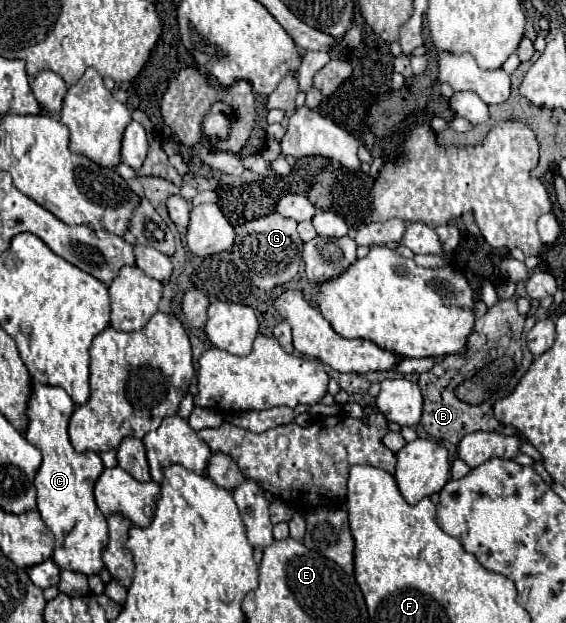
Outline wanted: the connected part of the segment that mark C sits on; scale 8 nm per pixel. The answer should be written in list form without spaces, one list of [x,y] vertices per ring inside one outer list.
[[[33,383],[33,395],[27,409],[29,427],[27,427],[25,439],[31,445],[39,447],[43,453],[43,465],[35,477],[37,509],[45,525],[55,535],[53,561],[59,565],[59,569],[69,569],[69,571],[91,577],[101,573],[103,569],[101,553],[105,545],[109,543],[105,515],[99,511],[93,497],[95,481],[99,479],[105,467],[97,453],[93,451],[77,453],[71,447],[71,441],[67,435],[67,423],[71,419],[73,409],[75,409],[75,403],[61,387]]]

